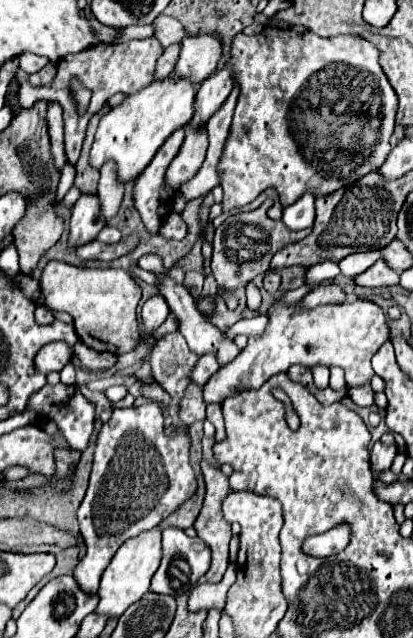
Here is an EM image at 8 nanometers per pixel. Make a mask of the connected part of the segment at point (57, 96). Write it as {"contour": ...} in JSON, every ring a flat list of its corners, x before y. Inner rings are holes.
{"contour":[[152,36,146,40,130,40,124,44,96,44,90,46,78,54,70,54,66,58,60,60,58,64,58,74,56,78,42,88,34,88,28,84,26,78,16,78,16,82,20,84,18,91,18,103,21,108,30,108,36,100,46,100,46,102,60,102,64,108,64,138,66,138,66,148,68,148,68,162,76,164,80,150,82,150,82,140,86,134,86,124,88,120,110,100,110,96,114,96,116,92,124,92,124,94,132,94,138,90,144,90,146,86,150,86,150,82,154,80,154,64,160,58,160,54,164,52,164,48,160,46,160,42],[72,80,80,80,88,90,92,90,92,102,90,108,84,116,78,116,76,110,76,100,72,96]]}

